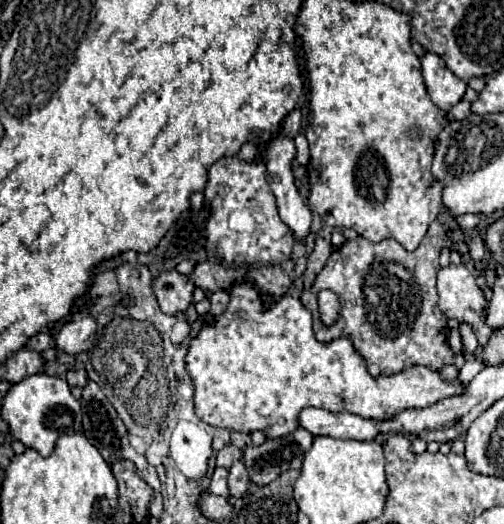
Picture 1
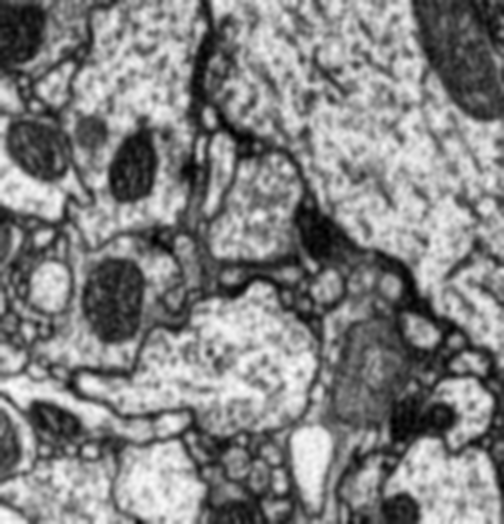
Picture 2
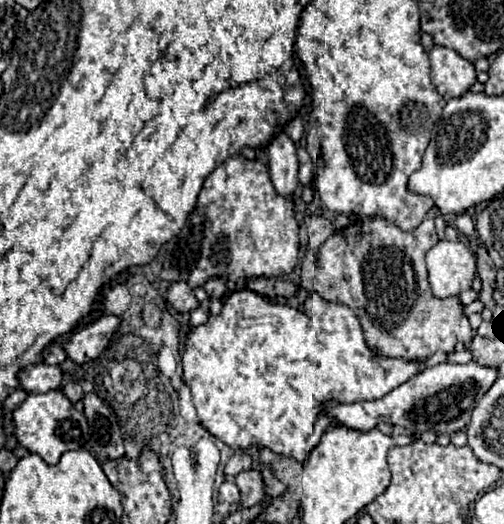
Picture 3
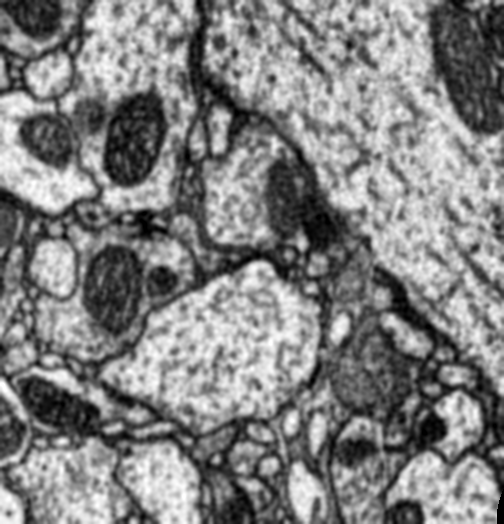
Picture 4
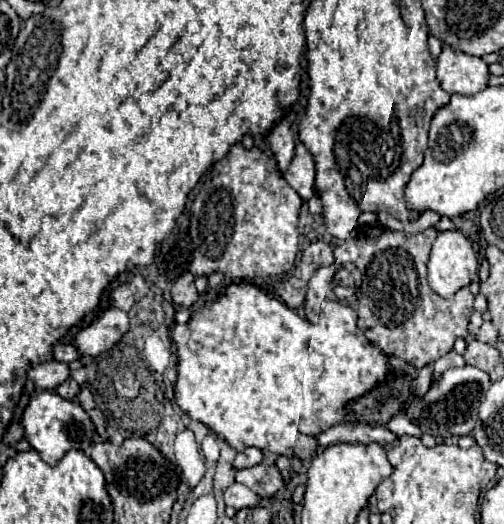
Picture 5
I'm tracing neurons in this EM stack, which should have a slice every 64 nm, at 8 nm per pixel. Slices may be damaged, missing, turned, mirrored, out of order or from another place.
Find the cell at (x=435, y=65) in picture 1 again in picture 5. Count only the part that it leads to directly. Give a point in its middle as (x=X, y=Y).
(x=459, y=74)

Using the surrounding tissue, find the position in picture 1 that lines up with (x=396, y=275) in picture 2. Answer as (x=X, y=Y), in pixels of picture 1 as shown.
(x=107, y=275)

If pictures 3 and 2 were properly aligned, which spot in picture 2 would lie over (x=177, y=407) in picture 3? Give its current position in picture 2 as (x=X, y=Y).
(x=326, y=392)

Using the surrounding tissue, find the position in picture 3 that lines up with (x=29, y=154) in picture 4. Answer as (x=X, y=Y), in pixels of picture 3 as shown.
(x=473, y=153)

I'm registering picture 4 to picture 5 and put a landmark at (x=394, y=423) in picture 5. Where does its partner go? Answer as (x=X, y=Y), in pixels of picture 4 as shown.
(x=111, y=424)

